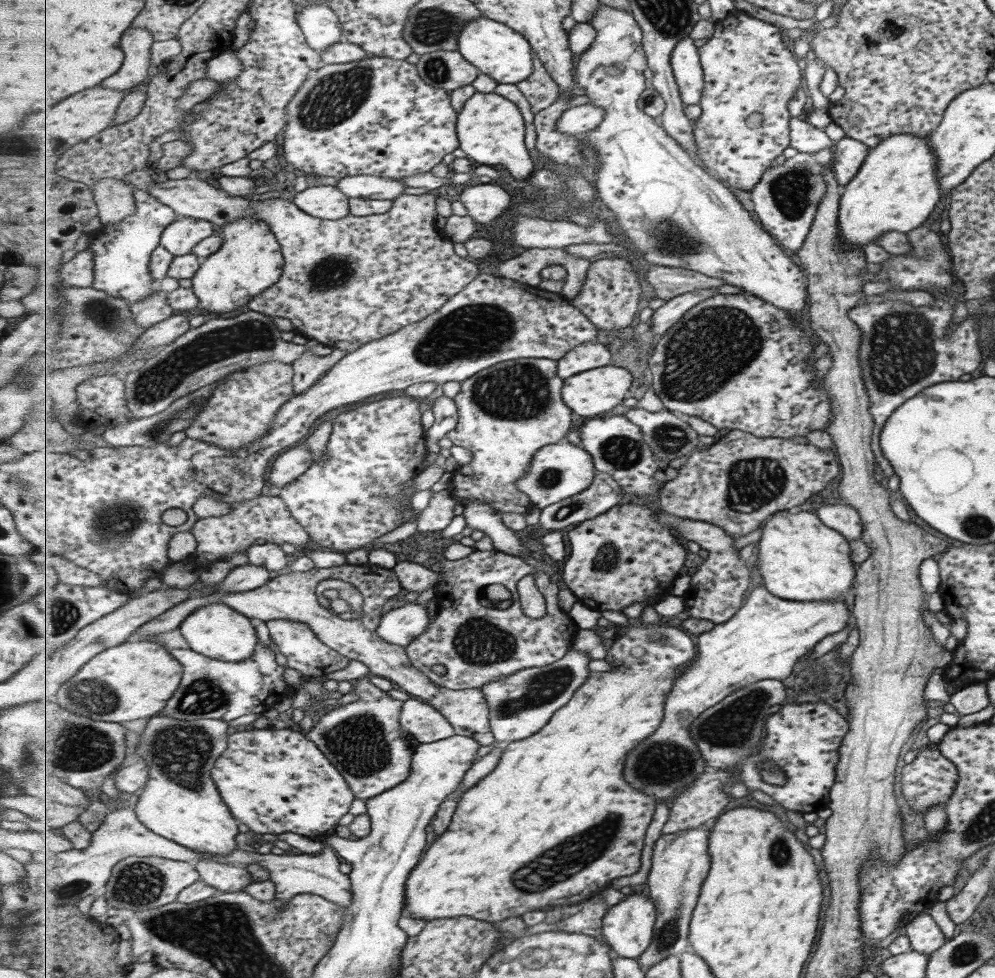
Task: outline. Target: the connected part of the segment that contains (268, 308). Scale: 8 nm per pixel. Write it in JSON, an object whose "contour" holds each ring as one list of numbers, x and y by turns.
{"contour":[[194,175,185,179,151,182,148,192,163,205,173,208,180,217,209,220,220,227,247,216,267,222,271,232,275,233,282,244,286,267,282,279,274,287,267,288,262,295,255,296,248,308,266,315,287,318,292,322,295,332,334,349,343,349,347,354,434,315,483,272,479,271,477,264,467,262,465,257,455,254,455,244,445,231,435,228,439,214,433,194,405,194,394,201,394,207,386,214,322,219,303,212,293,201,279,198,250,200,249,197,233,196]]}

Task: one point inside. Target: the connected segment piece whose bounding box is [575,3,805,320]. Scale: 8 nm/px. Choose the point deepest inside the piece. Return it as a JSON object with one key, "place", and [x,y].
{"place":[674,211]}

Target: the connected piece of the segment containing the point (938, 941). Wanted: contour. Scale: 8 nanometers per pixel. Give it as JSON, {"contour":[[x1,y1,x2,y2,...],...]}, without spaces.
{"contour":[[927,912,915,915,904,927,910,950,915,952,930,955,945,943,943,933]]}

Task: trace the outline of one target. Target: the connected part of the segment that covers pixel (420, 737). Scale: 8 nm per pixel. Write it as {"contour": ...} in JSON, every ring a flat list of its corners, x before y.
{"contour":[[419,698,403,703,401,723,420,744,435,743,456,735,453,725,441,711]]}

